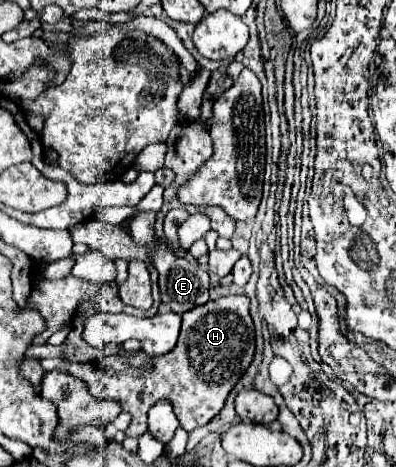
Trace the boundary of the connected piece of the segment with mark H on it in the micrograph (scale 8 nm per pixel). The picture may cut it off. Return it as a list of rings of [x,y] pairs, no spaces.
[[[230,294],[210,300],[196,310],[188,310],[176,346],[172,352],[152,358],[150,368],[134,368],[126,362],[126,356],[116,354],[97,363],[68,363],[58,370],[84,380],[92,396],[122,402],[122,408],[132,414],[126,436],[136,438],[146,430],[146,412],[162,398],[168,398],[174,404],[182,428],[192,432],[194,428],[208,424],[224,408],[228,394],[252,364],[254,348],[256,338],[254,322],[250,318],[250,300],[246,296]]]

